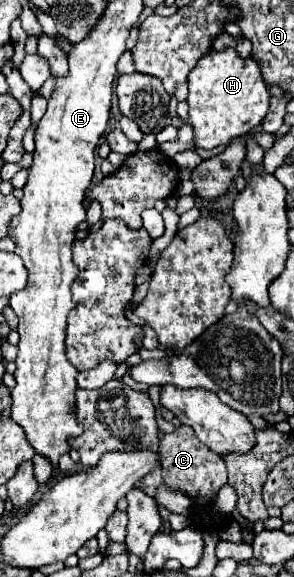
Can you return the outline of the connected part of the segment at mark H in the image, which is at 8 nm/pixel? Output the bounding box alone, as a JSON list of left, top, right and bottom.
[188,50,270,150]

